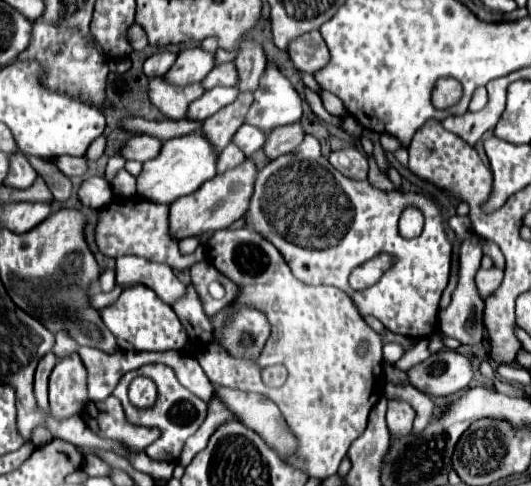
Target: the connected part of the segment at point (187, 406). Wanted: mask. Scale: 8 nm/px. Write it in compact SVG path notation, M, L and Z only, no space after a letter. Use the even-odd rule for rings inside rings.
M151 363L151 365L143 365L143 367L137 369L137 371L131 371L131 373L123 375L123 379L119 381L119 385L117 385L117 389L113 391L113 395L115 395L117 399L121 399L123 409L125 409L125 415L127 415L127 419L129 419L131 423L161 429L161 437L157 439L157 443L151 443L151 445L147 447L149 457L151 457L151 459L157 459L157 461L177 461L177 457L179 457L179 453L181 453L181 449L183 449L183 443L201 427L201 423L203 423L203 419L205 419L205 415L207 415L207 411L205 411L205 409L207 409L207 407L205 407L205 401L201 401L201 399L195 397L191 391L187 391L187 389L177 381L173 369L167 367L167 365L153 365L153 363ZM139 373L141 373L143 377L153 379L153 383L157 385L157 395L159 395L159 397L157 397L155 405L149 407L149 409L137 409L137 407L133 407L131 401L129 401L129 397L127 397L129 383L131 383L131 379L137 377Z

